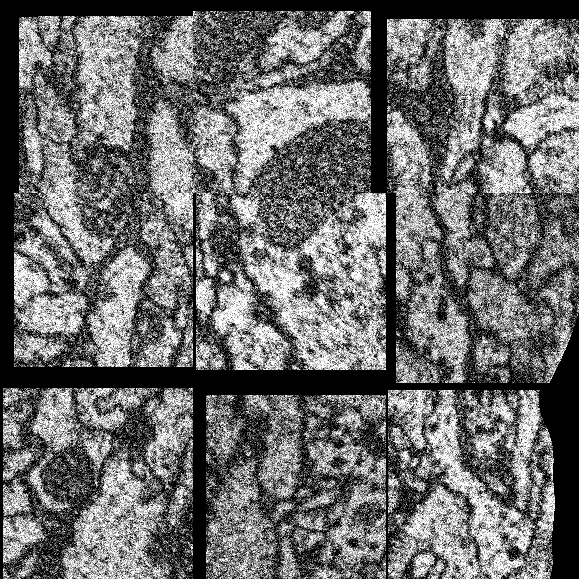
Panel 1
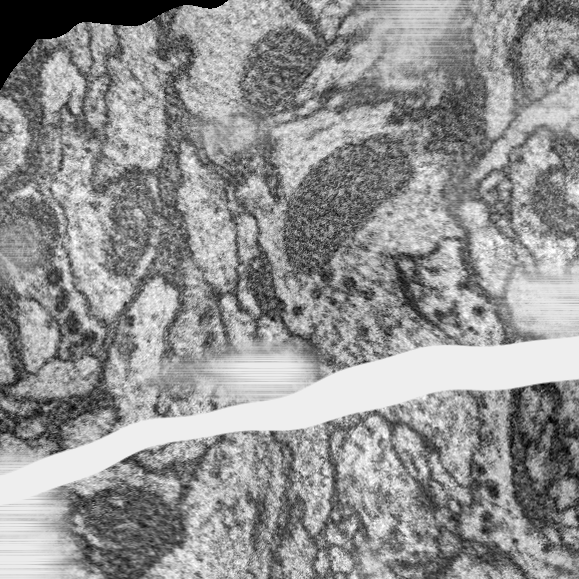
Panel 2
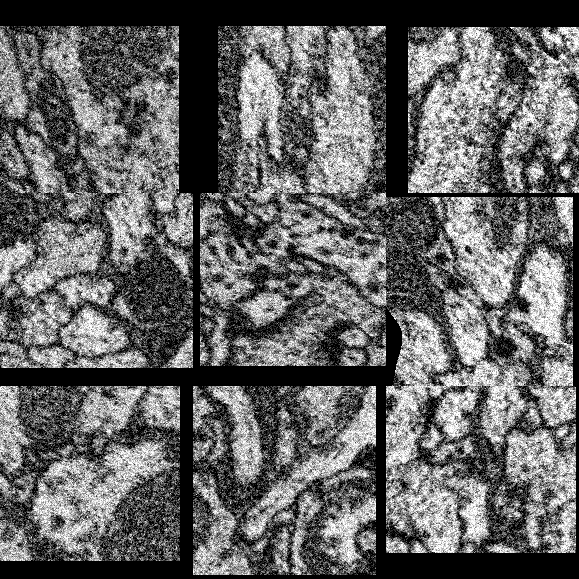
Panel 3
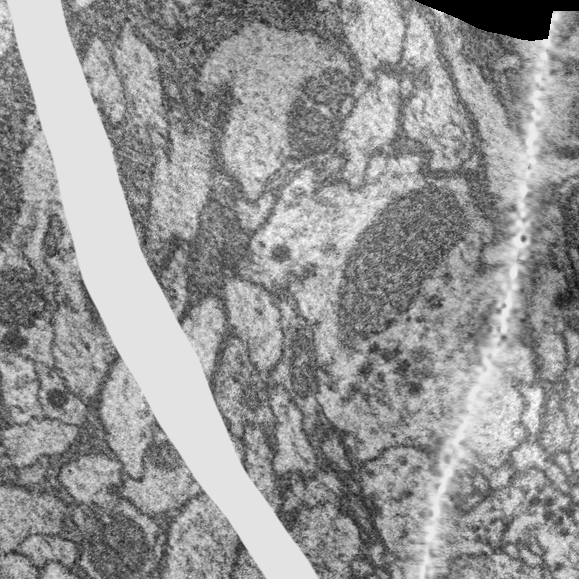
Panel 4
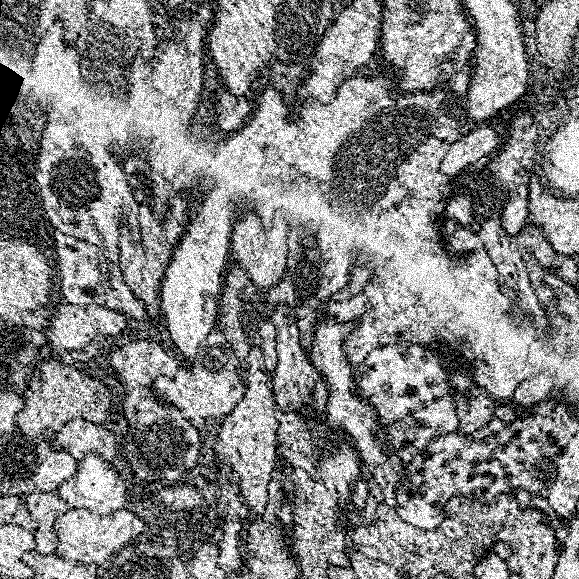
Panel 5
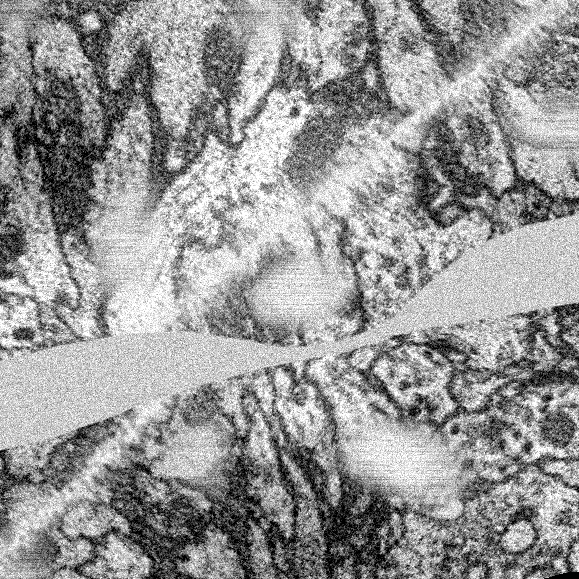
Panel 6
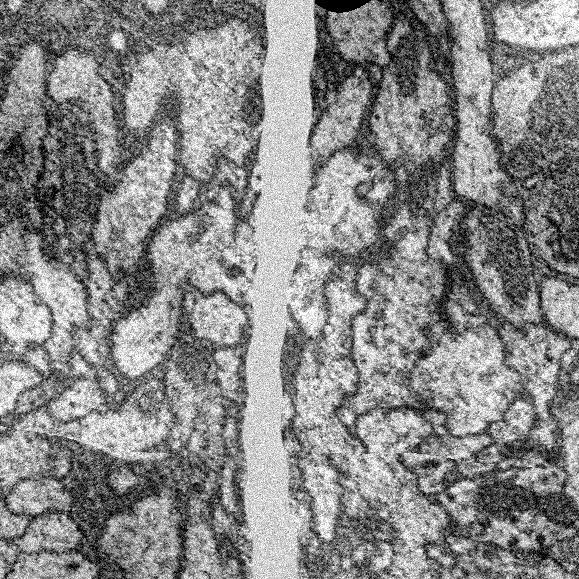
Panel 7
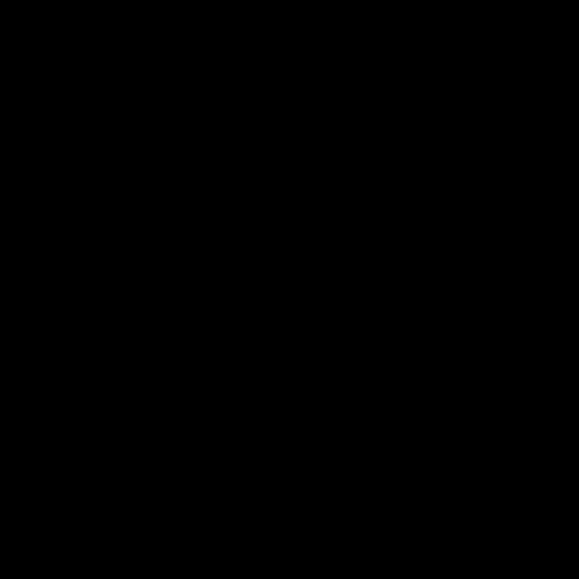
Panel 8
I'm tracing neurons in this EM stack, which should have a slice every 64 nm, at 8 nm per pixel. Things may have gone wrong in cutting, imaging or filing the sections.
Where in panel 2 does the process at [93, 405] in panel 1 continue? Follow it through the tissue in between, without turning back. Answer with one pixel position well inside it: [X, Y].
[133, 371]

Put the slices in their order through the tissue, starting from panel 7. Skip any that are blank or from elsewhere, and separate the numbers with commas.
7, 6, 5, 4, 3, 2, 1

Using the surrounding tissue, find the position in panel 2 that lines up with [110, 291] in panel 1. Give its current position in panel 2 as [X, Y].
[130, 343]

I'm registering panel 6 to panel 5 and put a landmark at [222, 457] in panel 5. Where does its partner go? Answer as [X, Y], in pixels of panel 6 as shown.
[239, 510]

